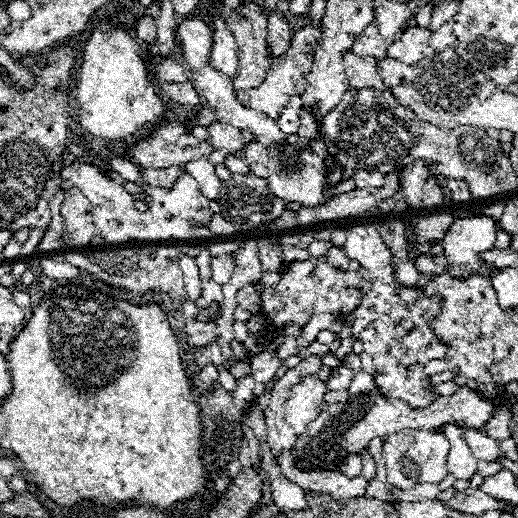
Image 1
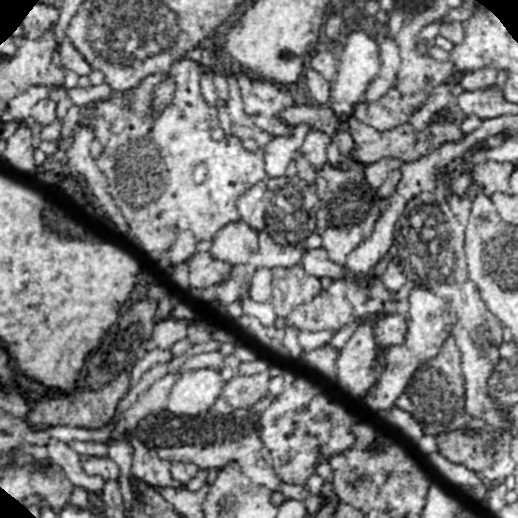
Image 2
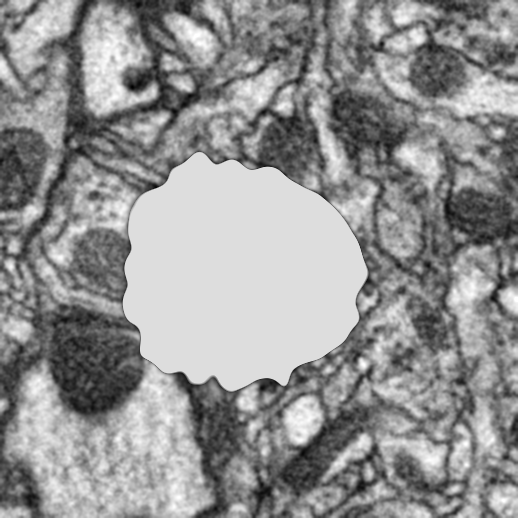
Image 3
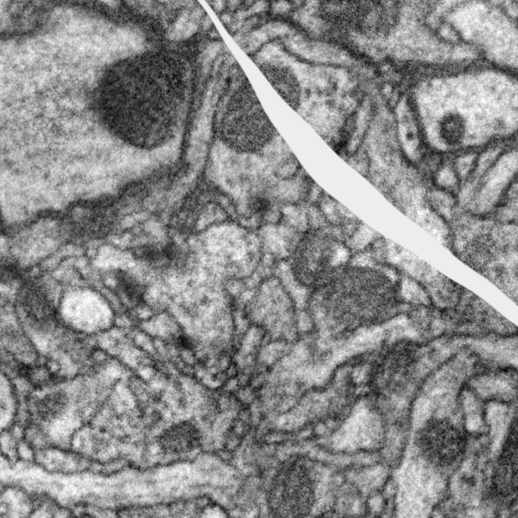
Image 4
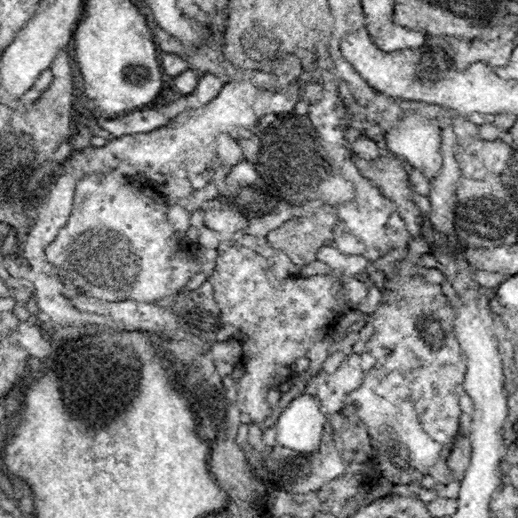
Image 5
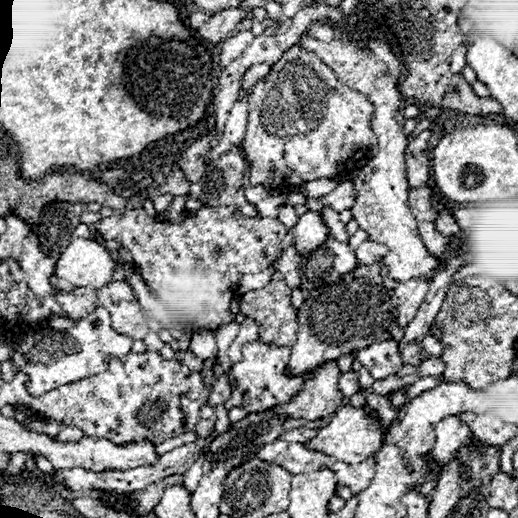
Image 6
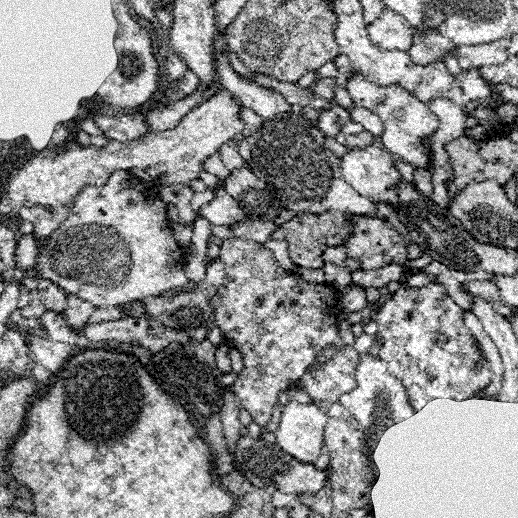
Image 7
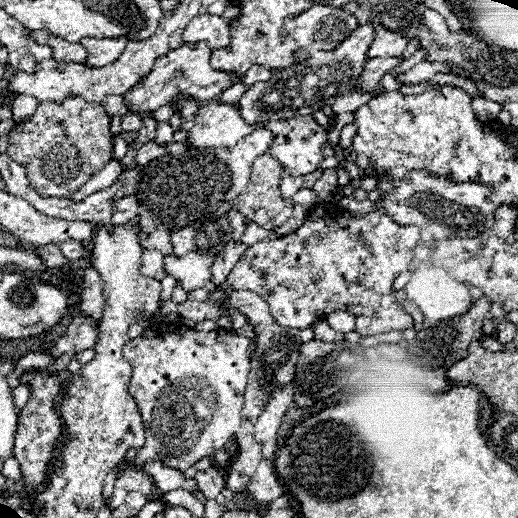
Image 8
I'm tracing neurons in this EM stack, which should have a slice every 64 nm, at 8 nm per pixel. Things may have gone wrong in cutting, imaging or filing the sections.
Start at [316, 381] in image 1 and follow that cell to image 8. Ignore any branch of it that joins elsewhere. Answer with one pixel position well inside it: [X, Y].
[439, 293]

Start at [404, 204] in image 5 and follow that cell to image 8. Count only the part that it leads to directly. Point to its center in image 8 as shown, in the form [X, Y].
[218, 123]

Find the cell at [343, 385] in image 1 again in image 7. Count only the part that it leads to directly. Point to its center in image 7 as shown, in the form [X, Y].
[279, 323]

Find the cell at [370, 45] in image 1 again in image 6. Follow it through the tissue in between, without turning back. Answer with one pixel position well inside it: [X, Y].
[487, 429]

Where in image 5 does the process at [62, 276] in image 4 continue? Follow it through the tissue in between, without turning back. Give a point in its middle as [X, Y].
[256, 440]

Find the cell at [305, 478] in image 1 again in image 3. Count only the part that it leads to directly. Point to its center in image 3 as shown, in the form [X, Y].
[323, 499]

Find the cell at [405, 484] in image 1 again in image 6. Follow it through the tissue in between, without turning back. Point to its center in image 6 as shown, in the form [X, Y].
[49, 357]

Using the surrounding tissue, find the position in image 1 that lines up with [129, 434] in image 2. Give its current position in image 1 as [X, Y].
[285, 480]

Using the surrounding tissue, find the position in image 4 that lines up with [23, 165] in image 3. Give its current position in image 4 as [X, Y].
[363, 16]

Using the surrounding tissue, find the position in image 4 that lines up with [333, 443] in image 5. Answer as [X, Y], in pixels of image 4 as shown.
[65, 341]

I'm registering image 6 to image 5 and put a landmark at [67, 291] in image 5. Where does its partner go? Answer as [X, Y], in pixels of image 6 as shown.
[268, 65]

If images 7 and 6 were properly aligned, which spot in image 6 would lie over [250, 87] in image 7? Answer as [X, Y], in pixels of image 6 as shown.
[429, 286]

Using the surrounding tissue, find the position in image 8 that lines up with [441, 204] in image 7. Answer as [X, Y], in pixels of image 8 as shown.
[285, 71]

